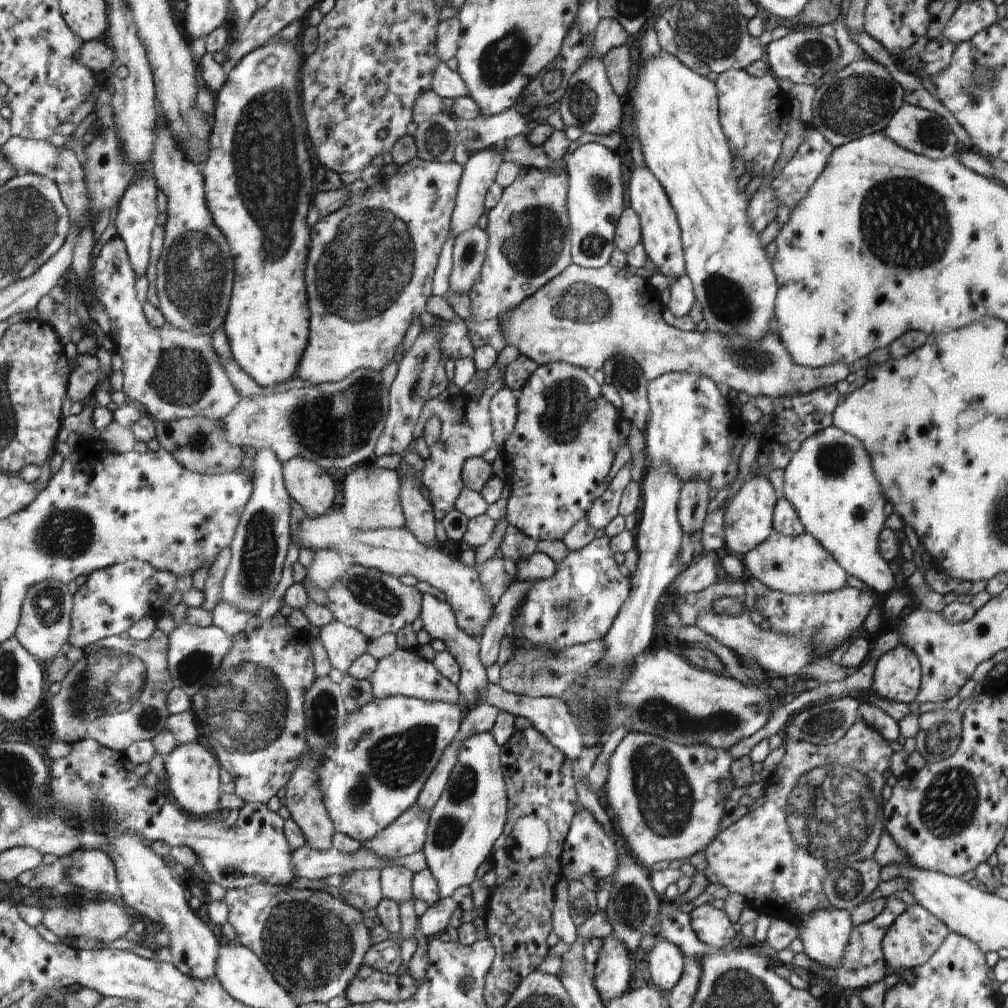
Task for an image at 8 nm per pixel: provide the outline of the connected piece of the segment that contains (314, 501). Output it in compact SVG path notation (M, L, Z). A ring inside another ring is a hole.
M306 456L284 462L283 480L288 495L300 504L305 516L322 516L334 504L336 484L330 472Z

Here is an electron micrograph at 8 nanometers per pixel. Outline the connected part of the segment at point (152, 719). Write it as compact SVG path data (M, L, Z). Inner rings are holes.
M157 630L145 641L113 636L88 646L84 652L84 657L62 683L61 691L52 697L58 736L72 746L82 740L98 740L103 746L122 753L127 753L137 741L154 741L167 728L172 716L169 696L175 685L170 672L170 635Z

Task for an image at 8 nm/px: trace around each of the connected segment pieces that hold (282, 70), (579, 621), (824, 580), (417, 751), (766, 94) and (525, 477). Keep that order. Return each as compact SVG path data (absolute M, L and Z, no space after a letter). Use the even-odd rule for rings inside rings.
M279 38L246 54L234 66L229 73L228 84L218 95L216 125L210 138L210 158L202 166L209 208L218 227L229 239L234 258L238 258L238 282L234 282L233 301L225 329L234 361L263 390L292 378L310 334L304 274L310 248L306 214L314 194L314 170L306 152L304 136L307 131L298 108L298 68L300 56L296 54L294 44Z
M594 538L590 544L580 550L568 552L564 560L557 564L556 576L544 580L531 582L526 598L518 611L514 629L510 630L515 639L528 640L542 650L550 648L555 652L570 649L573 645L585 644L601 640L613 628L618 614L629 599L630 580L618 572L618 564L612 558L612 550L608 546L608 538Z
M774 531L764 543L742 556L742 560L743 566L750 570L754 579L760 580L768 589L777 592L790 595L813 594L848 587L845 568L808 533L789 536Z
M403 695L388 696L368 702L359 710L345 715L330 746L322 753L322 762L316 768L318 786L324 796L326 811L333 820L336 833L346 834L361 844L382 834L406 810L418 802L425 784L440 764L444 750L454 741L462 718L460 704L424 701Z
M731 69L718 76L716 86L718 94L722 94L722 130L726 130L734 158L742 158L752 177L765 177L773 172L772 166L788 132L792 114L791 96L778 86L771 72L754 77L746 69Z
M564 362L538 365L516 397L517 402L522 402L522 418L517 418L518 430L514 430L514 438L510 438L510 442L506 442L502 448L506 456L512 458L513 467L505 518L511 526L516 526L520 532L536 541L563 540L566 530L588 514L588 506L594 500L592 492L610 472L616 452L627 444L630 425L624 422L620 410L604 399L598 382L586 369Z

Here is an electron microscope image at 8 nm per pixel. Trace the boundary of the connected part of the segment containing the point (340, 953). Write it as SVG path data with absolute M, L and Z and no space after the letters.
M257 883L253 886L245 887L244 889L228 889L225 899L228 906L230 906L230 924L234 927L237 940L240 941L240 945L248 947L254 954L262 960L262 963L270 970L270 973L274 976L274 979L281 984L284 990L290 992L290 996L296 1000L298 1005L309 1004L310 1002L336 1004L342 1002L342 999L352 984L352 981L357 977L356 972L362 966L362 958L369 953L370 940L368 940L368 928L362 924L362 914L358 912L357 908L351 906L349 903L342 901L339 898L330 896L328 892L324 890L294 890L291 887L273 886L267 883Z

